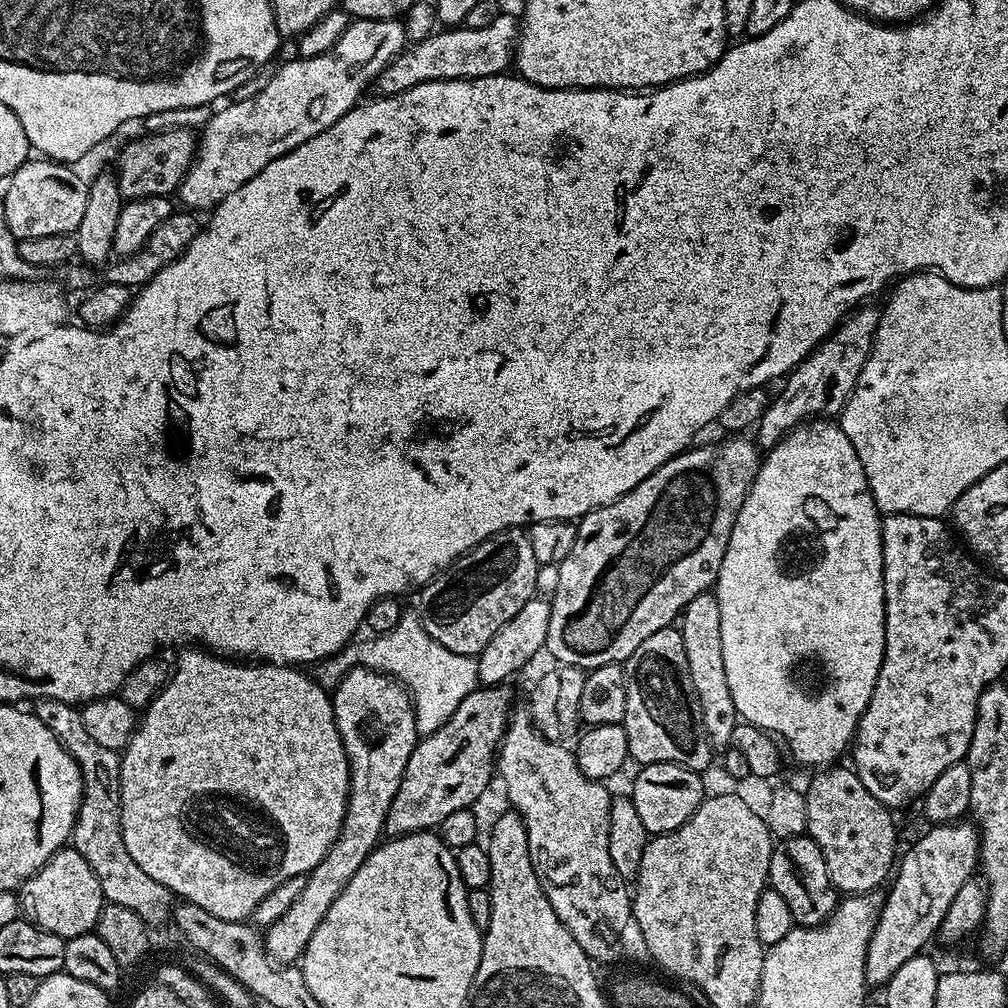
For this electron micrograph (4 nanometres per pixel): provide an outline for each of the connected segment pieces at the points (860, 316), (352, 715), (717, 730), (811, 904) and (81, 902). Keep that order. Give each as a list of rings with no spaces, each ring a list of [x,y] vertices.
[[[865,302],[853,308],[840,321],[840,325],[794,371],[788,373],[783,381],[783,384],[785,383],[784,389],[777,396],[773,395],[771,397],[768,409],[754,429],[754,443],[757,448],[761,450],[773,448],[787,432],[794,430],[798,425],[823,416],[836,418],[844,411],[846,402],[858,382],[858,374],[862,374],[862,366],[866,366],[866,358],[870,358],[872,340],[876,337],[876,331],[878,330],[881,309],[879,307],[875,308],[872,304],[875,303]]]
[[[351,668],[336,683],[331,697],[334,722],[348,759],[348,805],[338,838],[330,846],[326,858],[318,862],[318,866],[314,866],[314,870],[308,873],[306,886],[302,894],[294,898],[290,910],[286,910],[286,914],[282,914],[282,918],[278,918],[278,922],[274,922],[263,933],[262,939],[268,959],[281,966],[295,965],[303,957],[310,938],[314,938],[314,930],[318,930],[318,922],[322,922],[322,918],[326,918],[326,910],[334,906],[334,898],[342,894],[346,882],[350,882],[350,878],[358,874],[358,866],[362,866],[362,862],[366,862],[366,858],[375,850],[376,845],[381,843],[385,835],[384,822],[390,810],[390,802],[394,802],[394,794],[398,794],[406,762],[410,762],[410,754],[416,749],[418,739],[416,709],[412,697],[408,695],[408,690],[403,684],[384,672],[376,672],[372,668]]]
[[[711,591],[698,594],[694,602],[684,607],[678,627],[682,634],[682,646],[686,646],[690,682],[694,682],[694,694],[698,694],[698,706],[702,710],[702,726],[706,726],[708,741],[713,749],[723,750],[732,743],[734,726],[740,715],[734,706],[730,686],[726,683],[726,662],[722,662],[722,614],[718,610],[716,595]]]
[[[807,834],[802,836],[785,836],[773,847],[770,854],[770,870],[768,884],[790,906],[790,914],[794,914],[797,925],[806,928],[817,928],[831,916],[838,903],[838,893],[832,887],[830,874],[826,874],[826,858],[822,858],[822,850]]]
[[[71,846],[55,852],[50,862],[46,862],[42,870],[35,872],[18,889],[18,895],[27,919],[50,934],[58,934],[65,941],[89,935],[95,929],[106,903],[102,886],[98,886],[98,878],[94,870],[90,870],[90,862],[86,862],[86,858],[82,858],[82,854]]]

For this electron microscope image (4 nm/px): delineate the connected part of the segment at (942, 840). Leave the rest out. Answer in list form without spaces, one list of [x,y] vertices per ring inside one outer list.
[[[953,822],[950,824],[937,824],[927,829],[925,836],[920,836],[908,849],[903,849],[898,863],[891,877],[892,889],[888,892],[884,904],[879,905],[876,925],[872,931],[872,937],[868,943],[868,949],[864,955],[864,982],[865,985],[883,986],[894,978],[896,971],[910,958],[921,955],[924,948],[931,940],[937,939],[942,918],[946,918],[946,910],[950,910],[950,902],[958,895],[958,890],[966,886],[966,882],[973,879],[980,860],[980,834],[976,830],[975,823]]]

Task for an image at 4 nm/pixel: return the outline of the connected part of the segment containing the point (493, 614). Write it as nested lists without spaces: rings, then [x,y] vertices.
[[[517,526],[508,528],[505,532],[496,532],[490,538],[486,538],[480,544],[475,544],[469,552],[453,562],[450,567],[439,572],[430,583],[419,589],[418,597],[420,596],[420,609],[418,615],[422,626],[426,630],[426,634],[430,634],[430,638],[434,638],[434,642],[442,642],[442,646],[446,646],[446,650],[450,650],[454,654],[462,654],[463,656],[471,656],[473,658],[480,655],[480,651],[486,646],[486,642],[490,642],[490,638],[494,638],[494,634],[498,634],[498,630],[502,630],[502,626],[506,622],[510,622],[510,618],[514,618],[514,614],[518,614],[518,610],[522,610],[522,606],[526,606],[526,602],[530,602],[537,595],[535,578],[538,575],[538,565],[534,558],[534,549],[531,548],[528,541],[528,533],[523,527]]]

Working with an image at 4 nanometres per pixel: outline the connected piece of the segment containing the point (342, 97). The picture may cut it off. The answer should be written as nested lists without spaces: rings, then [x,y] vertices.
[[[356,18],[351,23],[352,25],[325,52],[320,52],[317,56],[308,56],[305,60],[285,59],[283,61],[285,64],[253,96],[248,96],[245,100],[233,99],[228,102],[233,102],[233,104],[225,103],[220,106],[225,106],[225,108],[215,109],[217,112],[209,118],[204,133],[202,131],[199,133],[196,156],[192,159],[192,165],[188,167],[188,173],[184,175],[184,180],[178,189],[178,197],[180,196],[181,202],[184,203],[181,205],[185,209],[211,210],[215,208],[222,202],[222,198],[226,198],[226,194],[250,182],[250,178],[254,178],[254,174],[258,174],[270,162],[274,162],[274,158],[282,158],[282,154],[322,134],[322,130],[334,126],[338,118],[342,118],[351,108],[361,103],[363,96],[360,95],[368,87],[371,89],[379,78],[380,71],[398,53],[404,51],[406,39],[404,40],[404,28],[400,25],[399,19],[362,20]]]

